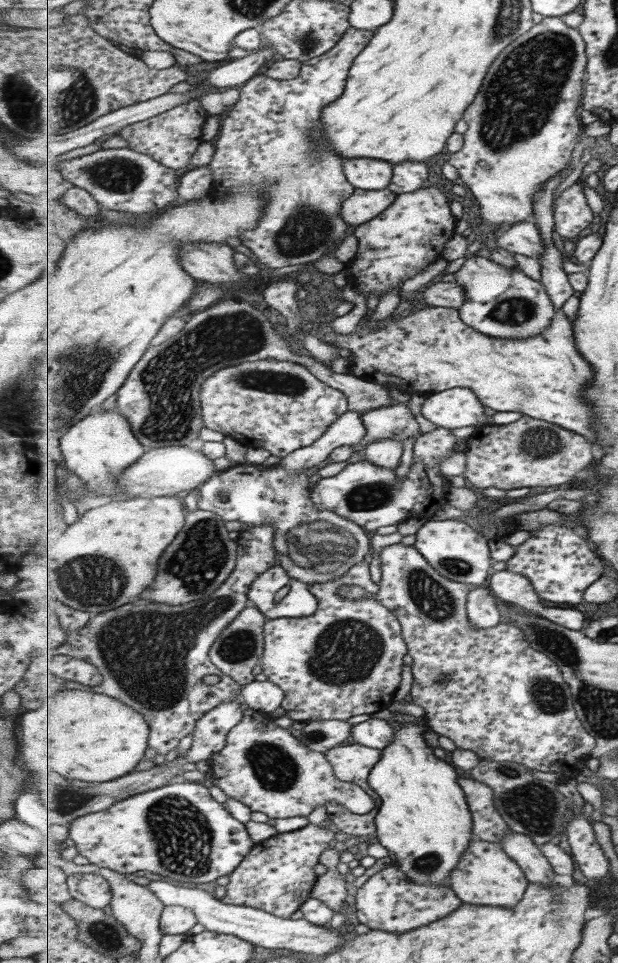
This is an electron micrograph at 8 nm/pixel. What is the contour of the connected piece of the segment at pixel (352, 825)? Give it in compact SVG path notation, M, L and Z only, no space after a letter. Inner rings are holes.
M341 803L329 804L327 810L329 820L343 833L365 836L377 832L376 811L364 815L355 814Z

